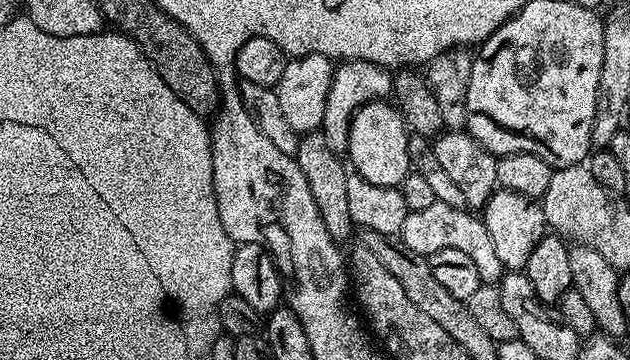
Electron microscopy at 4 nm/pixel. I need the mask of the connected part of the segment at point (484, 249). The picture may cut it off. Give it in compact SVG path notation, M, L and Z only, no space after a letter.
M433 202L429 208L411 210L408 216L404 216L404 228L400 228L397 237L401 238L404 244L408 244L408 248L412 248L412 252L420 252L427 256L440 252L440 248L457 248L475 262L483 283L501 283L504 268L500 264L500 256L496 253L496 248L492 245L492 236L488 236L488 228L483 224L481 217L469 209L452 208L452 204Z

